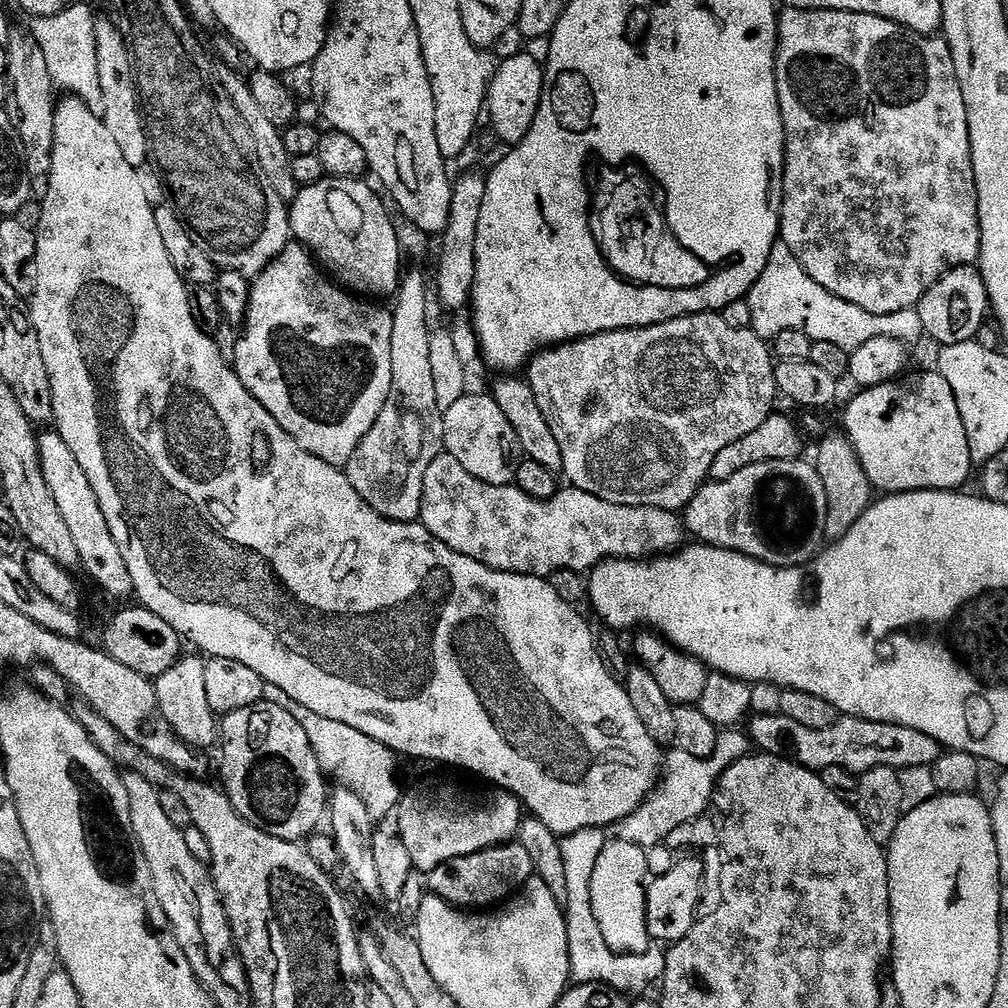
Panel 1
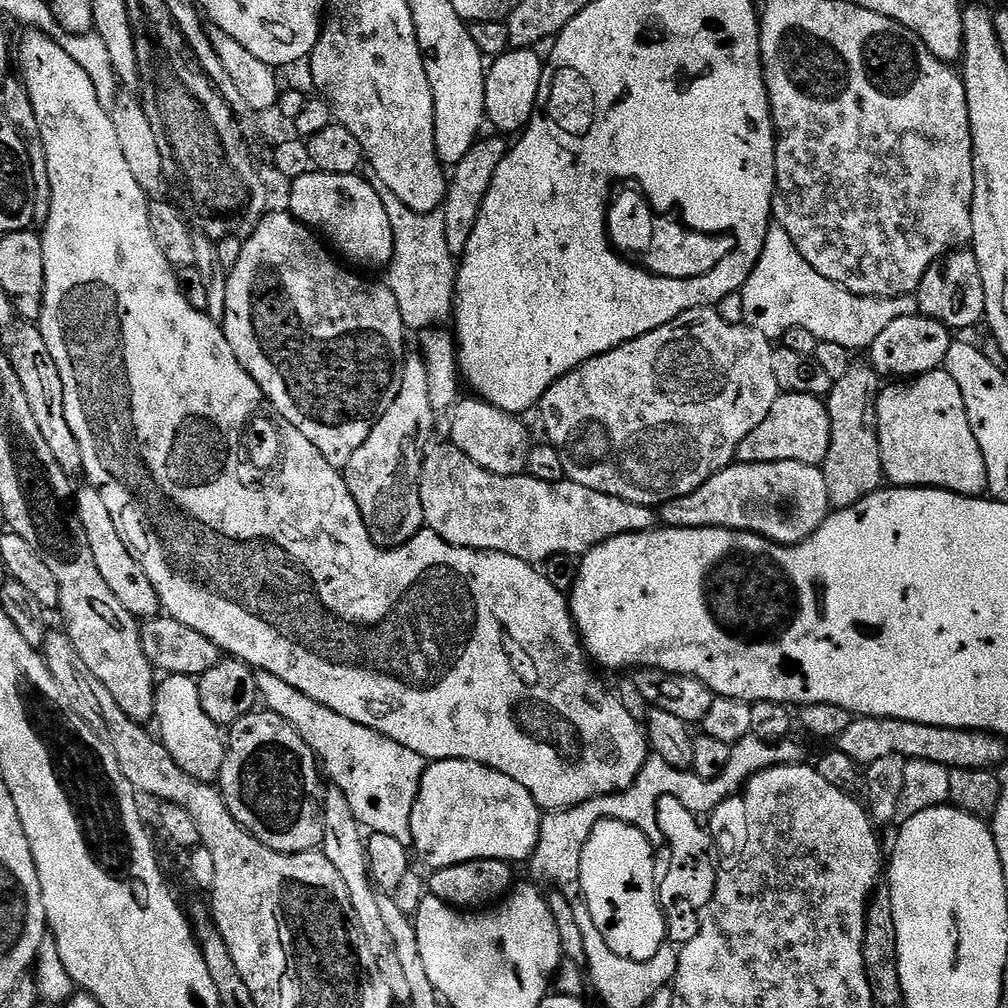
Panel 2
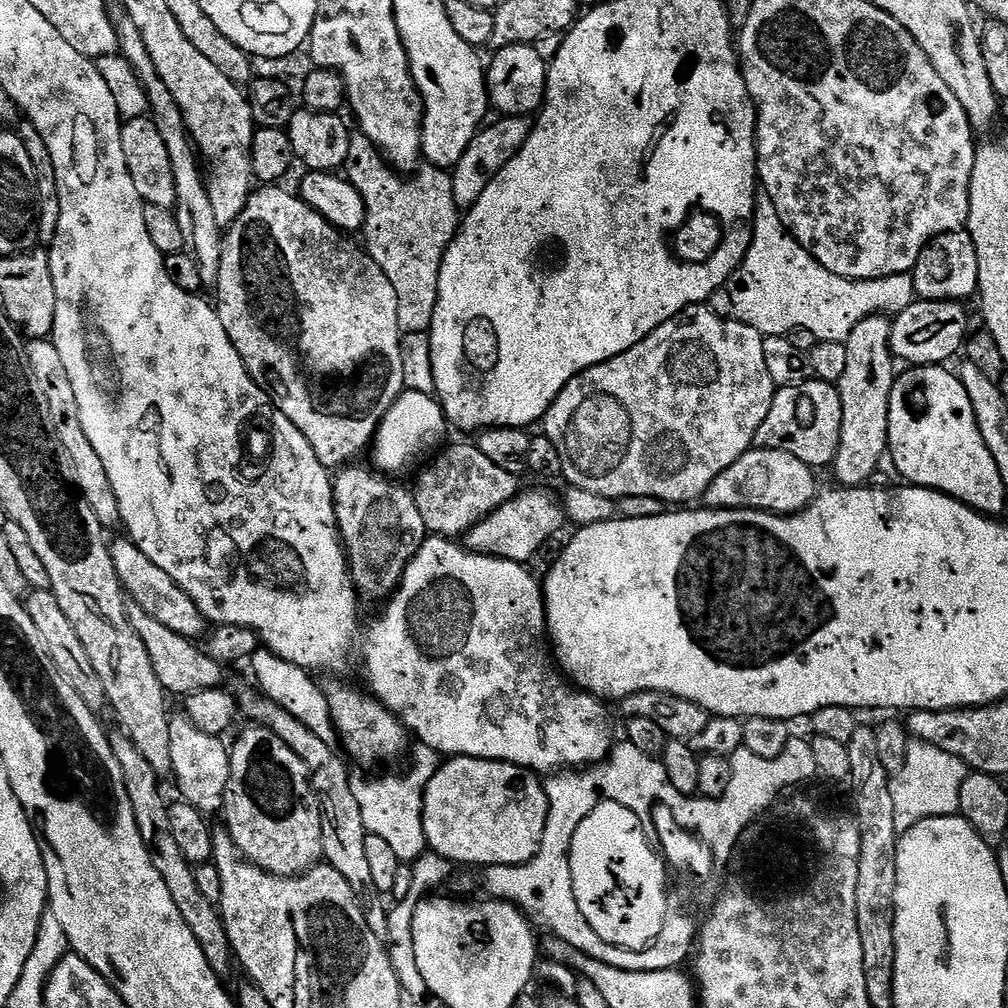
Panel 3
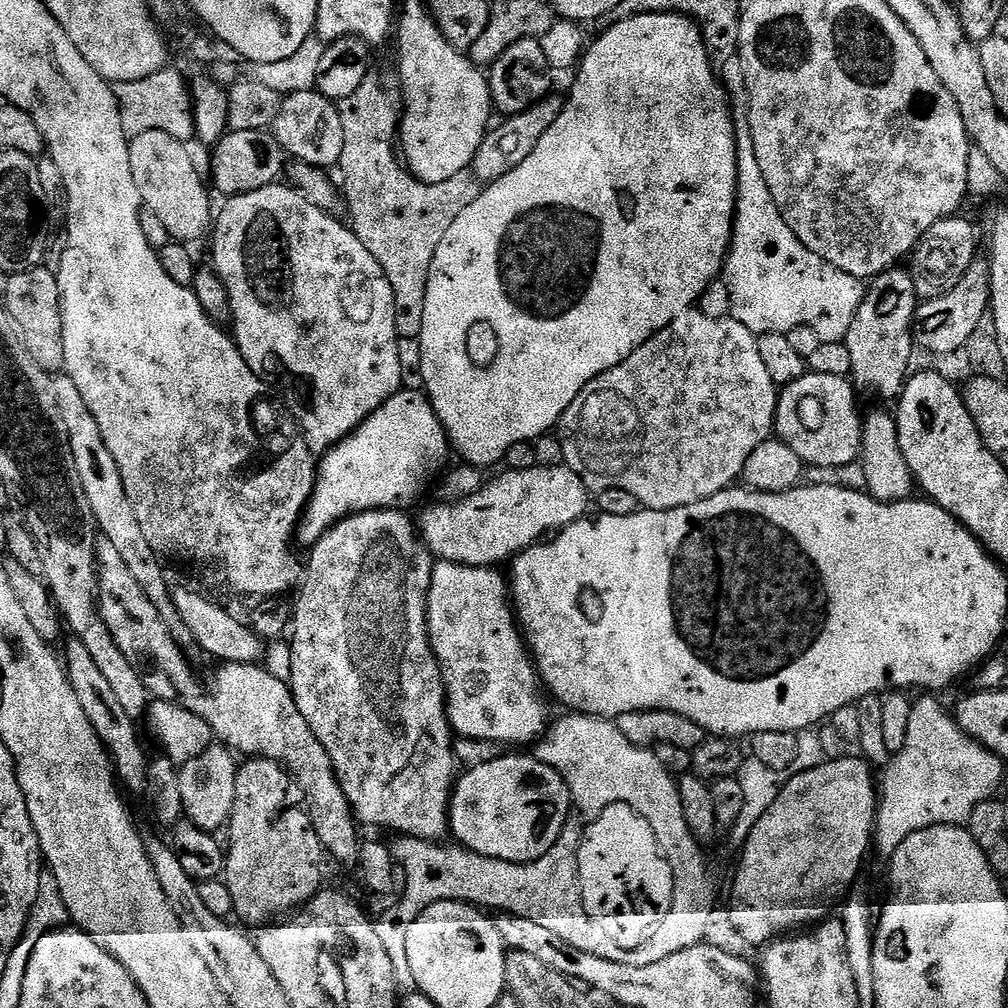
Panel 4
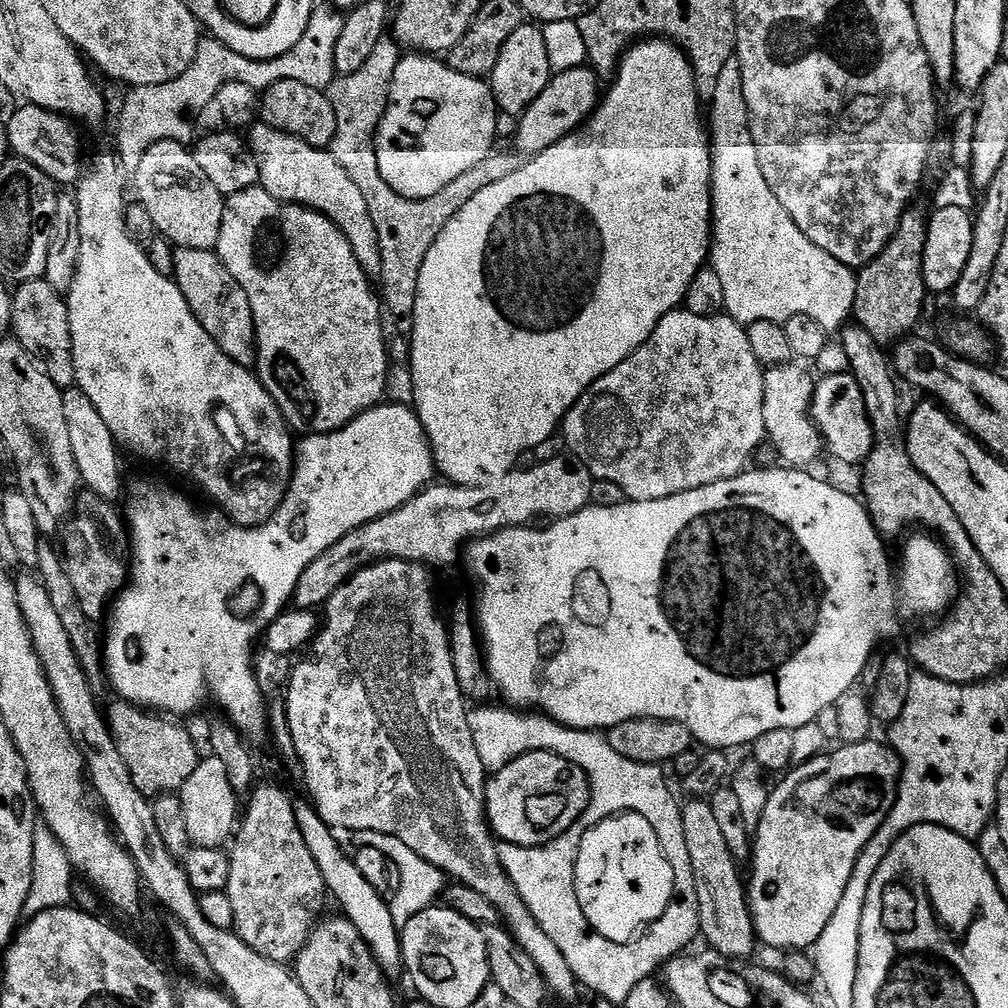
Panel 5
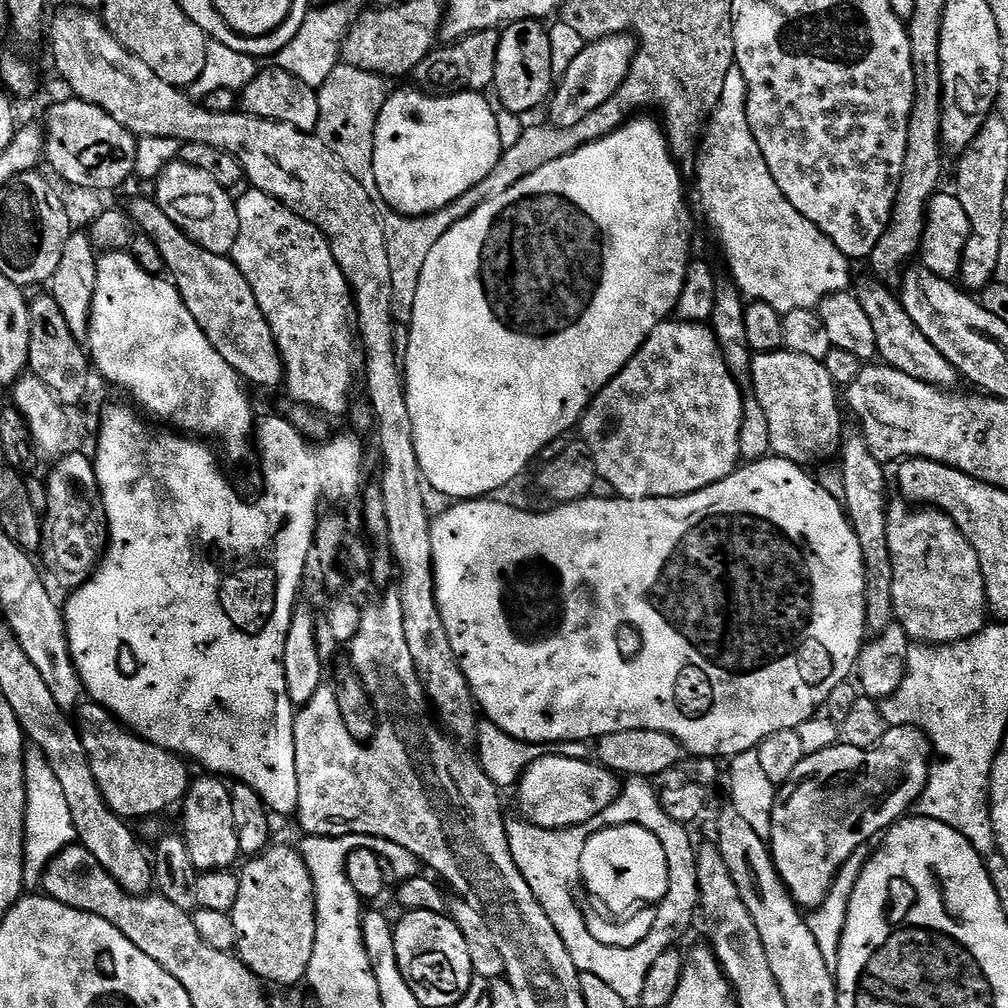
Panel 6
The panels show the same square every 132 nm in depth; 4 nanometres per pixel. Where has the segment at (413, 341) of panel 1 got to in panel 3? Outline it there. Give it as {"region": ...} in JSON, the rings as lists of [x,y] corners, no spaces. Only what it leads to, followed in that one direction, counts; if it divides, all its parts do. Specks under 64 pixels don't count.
{"region":[[[345,467],[335,477],[332,497],[336,507],[336,525],[340,527],[352,583],[359,595],[373,596],[384,602],[399,588],[410,562],[425,542],[426,529],[411,487],[403,488],[396,481],[399,479],[371,467],[356,467]]]}

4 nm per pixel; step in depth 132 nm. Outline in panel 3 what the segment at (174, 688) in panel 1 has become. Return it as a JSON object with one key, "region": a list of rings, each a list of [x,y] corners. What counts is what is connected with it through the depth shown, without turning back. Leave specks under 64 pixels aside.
{"region":[[[178,714],[172,716],[170,722],[170,762],[171,775],[176,776],[176,784],[180,787],[179,799],[185,804],[194,806],[205,814],[219,813],[224,807],[226,786],[230,782],[229,745],[218,736],[202,734],[192,721]]]}

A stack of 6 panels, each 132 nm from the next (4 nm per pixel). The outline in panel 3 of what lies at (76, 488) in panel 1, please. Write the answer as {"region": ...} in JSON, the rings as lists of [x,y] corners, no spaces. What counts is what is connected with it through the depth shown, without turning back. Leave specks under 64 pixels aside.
{"region":[[[127,538],[113,539],[110,547],[115,572],[129,599],[138,602],[138,606],[141,606],[146,614],[157,619],[162,626],[169,627],[176,634],[182,634],[183,637],[191,640],[205,635],[208,621],[198,610],[198,606],[194,605],[193,599],[170,578],[170,574],[155,566],[154,562],[150,561],[150,558],[146,558],[146,554],[142,554],[142,550],[138,550],[138,546]]]}

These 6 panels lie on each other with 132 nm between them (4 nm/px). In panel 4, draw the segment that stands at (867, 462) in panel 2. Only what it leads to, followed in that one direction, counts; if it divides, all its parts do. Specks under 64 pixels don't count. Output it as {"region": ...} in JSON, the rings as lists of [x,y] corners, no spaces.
{"region":[[[907,267],[890,268],[881,276],[875,277],[867,285],[862,306],[858,306],[858,314],[854,314],[854,322],[850,322],[850,330],[843,339],[843,344],[850,350],[853,363],[850,376],[857,389],[863,390],[865,388],[868,392],[877,392],[882,399],[892,401],[895,401],[903,392],[910,375],[908,367],[912,364],[913,323],[916,318],[917,307],[918,297],[914,286],[914,278]]]}

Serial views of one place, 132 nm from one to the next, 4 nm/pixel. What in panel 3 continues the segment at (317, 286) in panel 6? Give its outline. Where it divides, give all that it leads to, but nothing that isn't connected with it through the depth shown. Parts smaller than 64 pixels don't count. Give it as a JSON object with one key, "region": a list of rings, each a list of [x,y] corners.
{"region":[[[260,186],[253,191],[248,197],[246,210],[242,212],[238,218],[238,222],[232,224],[232,227],[223,233],[223,244],[221,246],[221,272],[218,274],[218,280],[214,287],[216,300],[214,299],[214,307],[218,318],[222,318],[222,326],[226,330],[226,334],[230,334],[230,342],[234,342],[234,350],[238,350],[238,354],[242,358],[242,362],[246,366],[248,373],[254,378],[254,382],[258,387],[264,389],[278,410],[282,410],[282,414],[286,414],[286,418],[290,418],[290,422],[294,422],[294,426],[298,426],[298,430],[302,430],[302,434],[306,438],[306,442],[310,442],[310,446],[314,446],[314,454],[318,454],[318,462],[322,462],[322,466],[329,470],[340,470],[345,466],[351,465],[352,460],[364,447],[373,443],[376,431],[380,428],[380,423],[385,414],[392,409],[394,402],[400,397],[401,392],[405,391],[404,375],[402,374],[402,350],[400,349],[400,337],[402,335],[398,326],[398,294],[394,294],[394,286],[390,286],[390,278],[386,278],[386,274],[382,274],[382,270],[378,266],[378,262],[374,262],[372,257],[359,243],[351,244],[349,237],[341,232],[339,228],[333,226],[326,217],[318,214],[313,210],[306,201],[300,199],[295,191],[287,192],[286,189],[280,188],[284,186]]]}

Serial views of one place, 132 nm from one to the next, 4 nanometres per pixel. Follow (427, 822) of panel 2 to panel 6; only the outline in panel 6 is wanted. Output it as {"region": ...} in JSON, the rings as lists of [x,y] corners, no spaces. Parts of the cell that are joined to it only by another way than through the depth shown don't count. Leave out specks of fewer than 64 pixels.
{"region":[[[547,754],[538,758],[521,774],[514,788],[519,815],[539,828],[573,828],[590,822],[620,797],[622,780],[617,773],[578,757]]]}

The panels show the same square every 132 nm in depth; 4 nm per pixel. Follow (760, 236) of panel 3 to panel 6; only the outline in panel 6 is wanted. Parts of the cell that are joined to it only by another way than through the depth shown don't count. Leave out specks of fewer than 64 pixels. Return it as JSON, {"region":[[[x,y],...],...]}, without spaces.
{"region":[[[733,67],[726,74],[726,83],[722,86],[722,98],[718,98],[718,106],[712,111],[712,117],[702,133],[699,149],[696,153],[696,188],[700,191],[700,204],[708,215],[714,231],[720,235],[720,244],[724,247],[724,260],[732,271],[731,283],[740,289],[749,301],[761,300],[774,306],[780,313],[795,308],[819,309],[822,301],[833,292],[843,292],[852,280],[850,261],[847,256],[814,226],[778,190],[778,182],[774,182],[774,174],[770,174],[770,166],[766,166],[766,158],[762,158],[762,150],[758,150],[758,142],[750,130],[748,117],[748,91],[746,78],[742,78],[742,70]]]}

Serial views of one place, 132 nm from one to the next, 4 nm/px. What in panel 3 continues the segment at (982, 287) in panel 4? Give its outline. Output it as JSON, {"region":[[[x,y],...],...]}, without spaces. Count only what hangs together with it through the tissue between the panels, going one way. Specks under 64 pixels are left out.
{"region":[[[917,300],[906,310],[895,315],[891,330],[891,350],[901,363],[913,367],[924,367],[947,363],[968,336],[968,316],[965,305],[959,301]]]}

